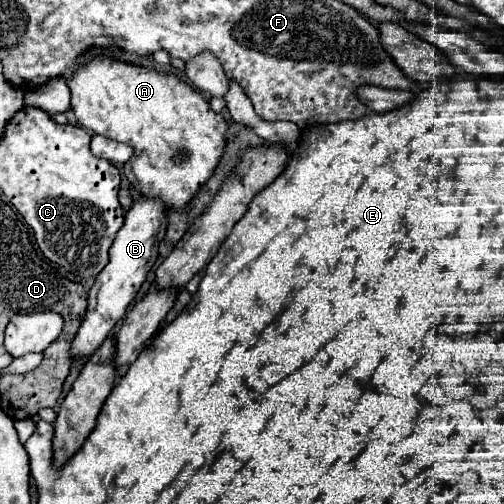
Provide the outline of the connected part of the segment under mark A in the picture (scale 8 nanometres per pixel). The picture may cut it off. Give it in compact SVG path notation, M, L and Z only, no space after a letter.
M98 55L84 63L70 79L66 79L66 83L70 87L72 111L84 129L132 145L134 157L124 163L124 175L138 193L158 197L166 203L166 207L182 209L196 195L200 185L206 183L214 173L218 159L224 153L228 123L220 113L210 109L206 97L198 89L184 83L174 73Z

